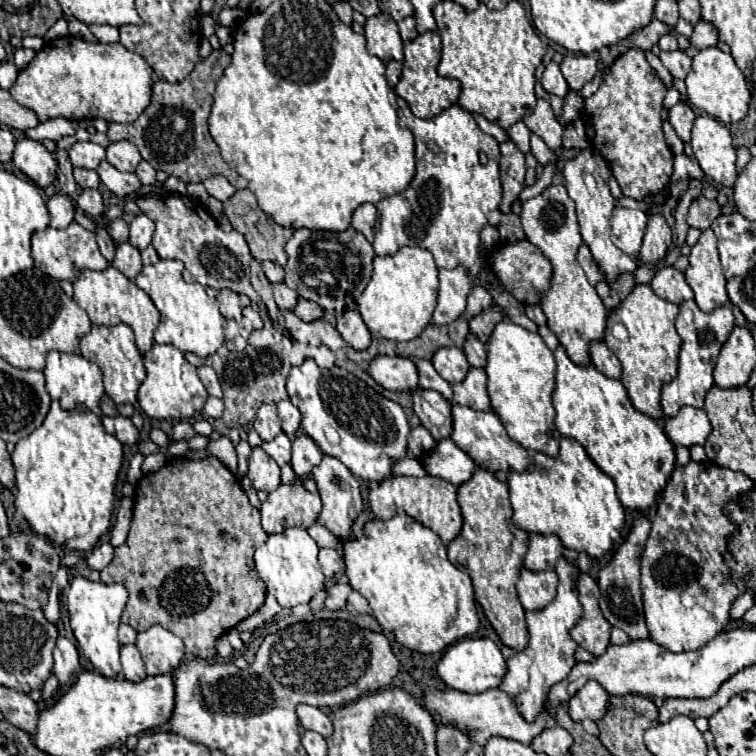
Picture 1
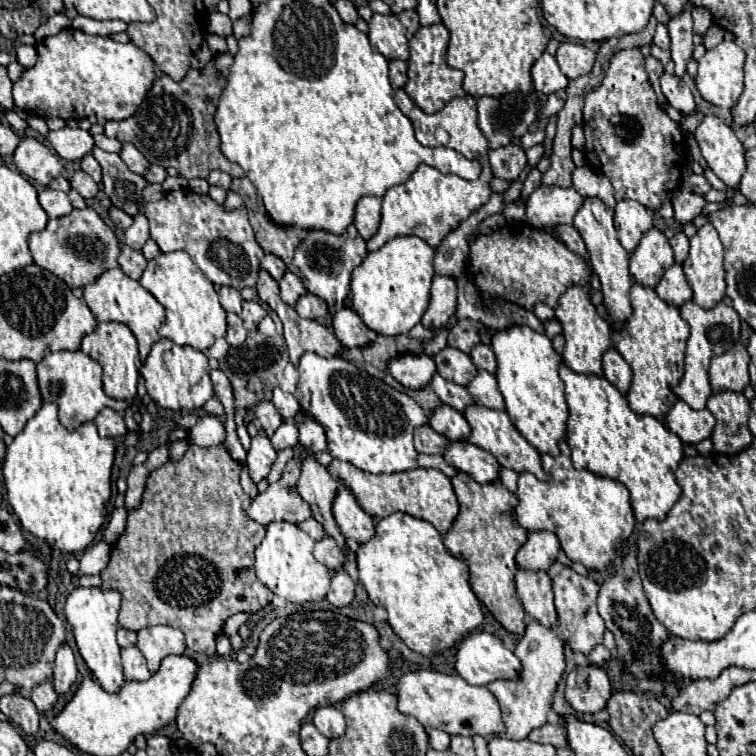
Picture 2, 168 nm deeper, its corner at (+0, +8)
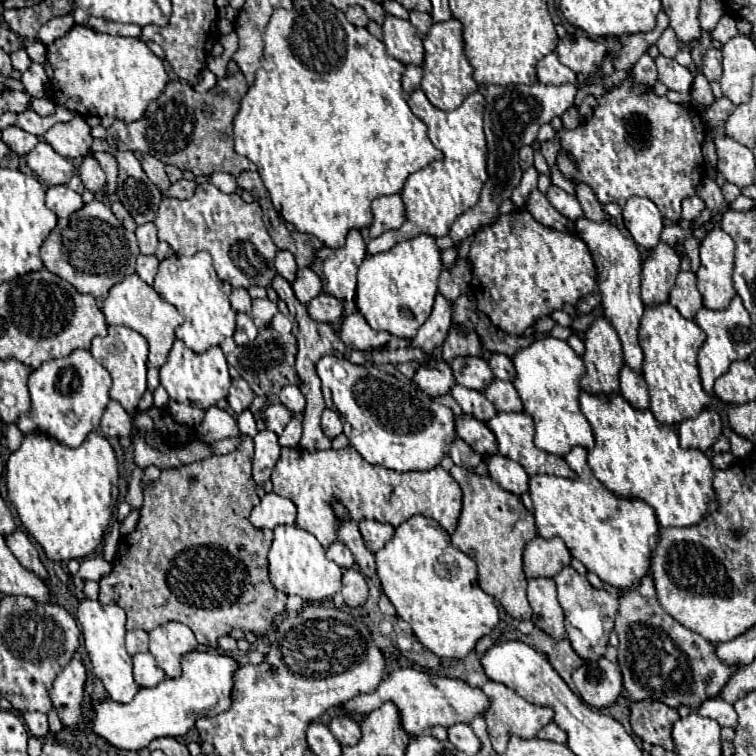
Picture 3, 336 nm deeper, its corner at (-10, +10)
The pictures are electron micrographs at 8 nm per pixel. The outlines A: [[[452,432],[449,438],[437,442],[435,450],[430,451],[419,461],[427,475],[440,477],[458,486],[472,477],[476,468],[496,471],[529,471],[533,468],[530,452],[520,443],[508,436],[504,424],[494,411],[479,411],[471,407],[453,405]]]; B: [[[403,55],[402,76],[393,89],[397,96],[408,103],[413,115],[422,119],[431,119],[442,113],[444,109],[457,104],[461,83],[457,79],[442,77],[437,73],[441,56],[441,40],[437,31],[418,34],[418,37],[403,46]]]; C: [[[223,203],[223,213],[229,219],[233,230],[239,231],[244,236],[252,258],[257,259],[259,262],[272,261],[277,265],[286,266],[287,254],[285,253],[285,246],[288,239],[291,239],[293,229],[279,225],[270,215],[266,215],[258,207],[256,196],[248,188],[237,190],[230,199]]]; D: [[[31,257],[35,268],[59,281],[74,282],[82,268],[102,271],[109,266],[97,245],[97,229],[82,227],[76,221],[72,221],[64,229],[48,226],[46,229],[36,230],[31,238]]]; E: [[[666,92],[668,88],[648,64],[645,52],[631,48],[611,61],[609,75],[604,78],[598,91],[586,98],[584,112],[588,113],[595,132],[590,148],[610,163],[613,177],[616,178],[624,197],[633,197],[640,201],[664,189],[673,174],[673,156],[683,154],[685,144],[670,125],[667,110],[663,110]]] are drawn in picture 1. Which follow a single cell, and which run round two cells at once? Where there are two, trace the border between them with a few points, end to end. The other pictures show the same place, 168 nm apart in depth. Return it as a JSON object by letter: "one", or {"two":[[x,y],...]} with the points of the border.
{"A":{"two":[[448,438],[463,452],[477,467]]},"B":"one","C":"one","D":"one","E":{"two":[[662,109],[660,113],[662,132],[664,140],[673,155]]}}

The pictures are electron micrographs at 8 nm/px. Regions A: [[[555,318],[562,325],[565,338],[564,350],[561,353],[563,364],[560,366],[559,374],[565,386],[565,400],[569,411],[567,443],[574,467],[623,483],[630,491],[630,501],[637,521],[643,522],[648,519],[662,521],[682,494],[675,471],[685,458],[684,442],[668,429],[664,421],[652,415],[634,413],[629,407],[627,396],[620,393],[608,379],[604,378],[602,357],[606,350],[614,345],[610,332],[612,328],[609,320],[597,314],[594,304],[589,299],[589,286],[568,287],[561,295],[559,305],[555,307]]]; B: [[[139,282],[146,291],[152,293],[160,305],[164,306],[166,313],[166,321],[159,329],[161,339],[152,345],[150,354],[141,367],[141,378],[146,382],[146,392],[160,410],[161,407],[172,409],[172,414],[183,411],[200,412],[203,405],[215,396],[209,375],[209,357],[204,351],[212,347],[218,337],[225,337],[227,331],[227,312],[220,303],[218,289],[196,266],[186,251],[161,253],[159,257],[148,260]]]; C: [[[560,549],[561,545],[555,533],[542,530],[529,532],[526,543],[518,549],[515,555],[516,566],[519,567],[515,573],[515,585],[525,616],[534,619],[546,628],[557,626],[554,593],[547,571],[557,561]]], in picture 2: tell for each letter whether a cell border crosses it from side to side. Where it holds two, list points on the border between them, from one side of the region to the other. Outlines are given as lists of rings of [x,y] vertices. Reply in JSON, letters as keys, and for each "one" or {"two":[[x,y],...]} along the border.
{"A":{"two":[[563,364],[576,372],[602,376]]},"B":{"two":[[161,338],[169,338],[177,344],[192,346],[203,352]]},"C":{"two":[[519,569],[544,570],[546,572]]}}

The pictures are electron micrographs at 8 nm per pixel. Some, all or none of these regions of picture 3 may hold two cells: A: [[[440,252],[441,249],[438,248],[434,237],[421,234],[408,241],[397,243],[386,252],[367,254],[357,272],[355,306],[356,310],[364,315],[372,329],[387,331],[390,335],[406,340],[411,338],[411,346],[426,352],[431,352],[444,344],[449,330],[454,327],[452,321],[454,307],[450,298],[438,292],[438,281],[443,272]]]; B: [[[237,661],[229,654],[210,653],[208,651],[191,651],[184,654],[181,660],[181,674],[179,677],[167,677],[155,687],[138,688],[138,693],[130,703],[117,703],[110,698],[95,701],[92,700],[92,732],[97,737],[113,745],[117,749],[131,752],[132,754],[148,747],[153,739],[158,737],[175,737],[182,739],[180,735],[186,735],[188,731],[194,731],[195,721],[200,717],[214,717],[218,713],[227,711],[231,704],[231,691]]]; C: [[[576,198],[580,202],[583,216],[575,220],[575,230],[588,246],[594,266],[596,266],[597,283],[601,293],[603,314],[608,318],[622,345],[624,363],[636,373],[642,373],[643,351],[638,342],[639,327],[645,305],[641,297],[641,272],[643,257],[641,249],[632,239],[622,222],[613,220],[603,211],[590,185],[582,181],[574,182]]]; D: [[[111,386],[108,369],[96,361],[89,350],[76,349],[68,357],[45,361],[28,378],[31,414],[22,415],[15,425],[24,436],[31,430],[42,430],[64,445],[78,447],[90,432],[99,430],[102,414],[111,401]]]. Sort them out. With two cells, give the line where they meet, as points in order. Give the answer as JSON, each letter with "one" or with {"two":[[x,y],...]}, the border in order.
{"A":{"two":[[438,292],[433,300],[430,314],[417,329],[412,339]]},"B":"one","C":{"two":[[582,216],[597,221],[609,217]]},"D":"one"}

